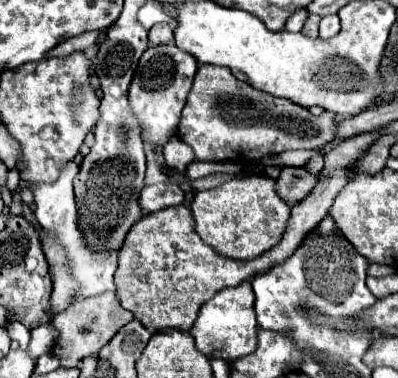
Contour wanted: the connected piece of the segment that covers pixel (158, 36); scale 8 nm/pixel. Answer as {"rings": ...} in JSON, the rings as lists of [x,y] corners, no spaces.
{"rings":[[[156,24],[150,30],[150,44],[170,44],[174,42],[174,30],[168,24]]]}

